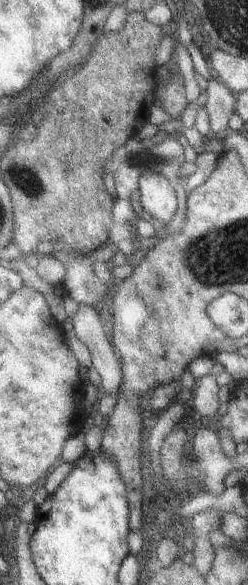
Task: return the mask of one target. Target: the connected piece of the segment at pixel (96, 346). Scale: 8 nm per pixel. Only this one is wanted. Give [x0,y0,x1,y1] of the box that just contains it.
[72,304,124,399]

